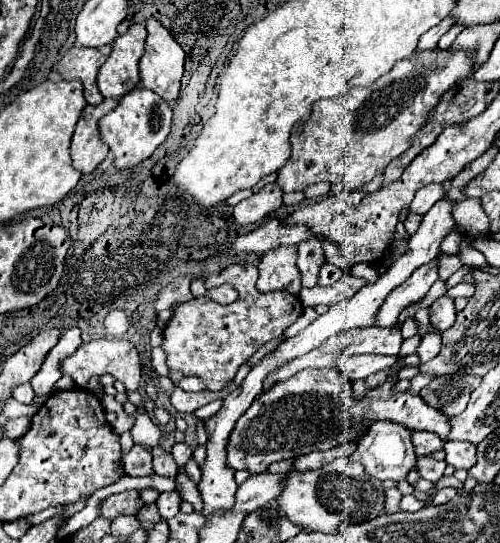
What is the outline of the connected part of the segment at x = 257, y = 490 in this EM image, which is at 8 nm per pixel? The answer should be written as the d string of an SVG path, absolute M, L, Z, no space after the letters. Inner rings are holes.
M263 472L263 474L255 474L251 476L245 484L239 486L237 490L237 504L235 510L239 512L251 512L251 510L259 510L263 508L267 502L275 500L281 490L283 490L283 482L285 482L287 474L271 474L271 472Z

